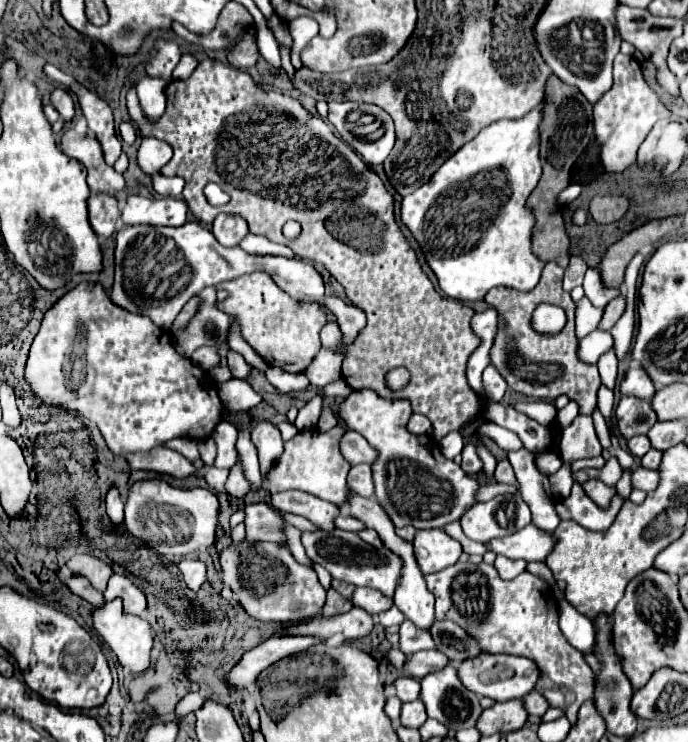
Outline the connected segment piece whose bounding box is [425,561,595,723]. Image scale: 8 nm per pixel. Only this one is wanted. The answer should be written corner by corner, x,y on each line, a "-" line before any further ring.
457,563
453,567
447,567
439,573
425,575
429,591
435,595
435,617
437,619
451,619
465,627
471,637
475,637
485,653
507,653
507,655
523,655
531,657
539,669
541,677
537,681
537,691
547,697
551,707
561,707
567,713
567,719
571,723
577,723
577,711
583,701
593,697
593,685
595,675
591,667
587,665
581,651
571,647
565,639
565,635
559,629
559,607
557,599
553,595
553,589
537,575
523,571
511,581
501,581
497,575
497,569
487,563

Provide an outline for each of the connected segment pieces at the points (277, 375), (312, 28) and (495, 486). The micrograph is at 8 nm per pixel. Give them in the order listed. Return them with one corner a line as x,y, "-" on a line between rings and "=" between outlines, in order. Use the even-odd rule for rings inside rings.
269,367
265,371
269,383
273,387
277,387
281,393
291,393
291,391
303,391
307,389
311,383
309,379
303,375
303,373
287,373
283,369
277,369
277,367
=
297,17
289,23
289,31
293,37
293,53
291,53
291,63
295,69
301,69
303,63
299,59
299,51
319,33
319,25
311,17
=
491,483
491,485
483,485
481,489
479,489
479,495
477,495
477,499
479,501
489,501
489,499
493,499
495,495
503,495
503,493
511,493
511,495
519,495
519,489
517,487
509,487
509,485
505,485
505,483

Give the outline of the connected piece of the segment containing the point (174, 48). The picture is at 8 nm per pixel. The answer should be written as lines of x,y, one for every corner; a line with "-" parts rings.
157,39
155,41
155,49
157,55
145,65
147,75
151,77
163,77
163,79
171,79
171,73
175,69
175,65
181,59
181,51
179,45
175,41
165,41
165,39

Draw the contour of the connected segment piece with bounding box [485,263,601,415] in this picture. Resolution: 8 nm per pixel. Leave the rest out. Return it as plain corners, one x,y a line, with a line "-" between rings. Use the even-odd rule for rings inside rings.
547,263
543,269
541,281
533,291
521,293
511,287
495,287
485,295
485,301
495,307
501,315
499,333
491,351
491,363
505,377
509,387
517,393
523,393
533,399
555,401
559,395
567,395
579,405
579,413
593,415
597,407
597,391
601,387
601,377
595,365
581,363
577,359
577,335
575,335
575,301
561,287
563,269
557,263
-
539,303
553,303
565,309
567,325
555,337
541,337
529,327
531,311

